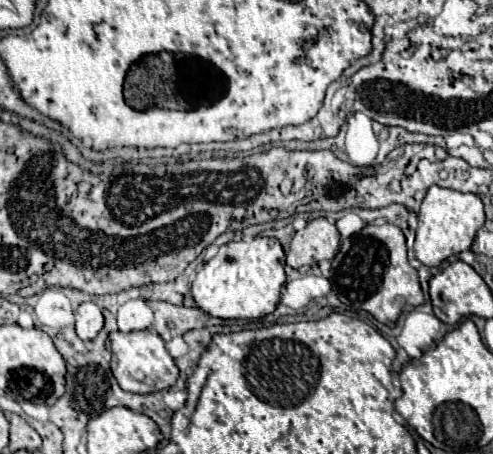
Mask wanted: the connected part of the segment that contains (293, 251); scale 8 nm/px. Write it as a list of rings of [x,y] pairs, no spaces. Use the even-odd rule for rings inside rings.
[[[312,219],[302,231],[290,241],[290,253],[286,255],[286,263],[294,269],[302,265],[314,265],[322,259],[332,259],[340,245],[340,233],[334,223],[326,219]]]

